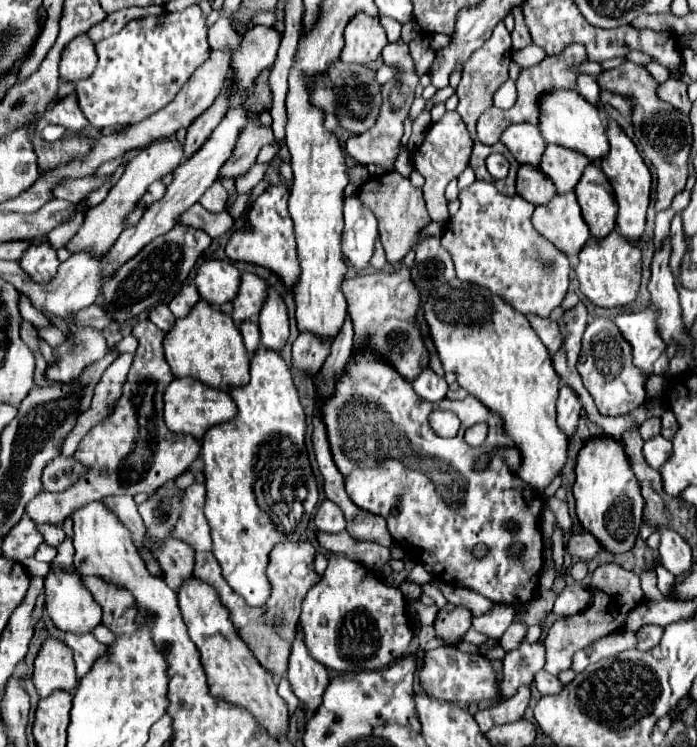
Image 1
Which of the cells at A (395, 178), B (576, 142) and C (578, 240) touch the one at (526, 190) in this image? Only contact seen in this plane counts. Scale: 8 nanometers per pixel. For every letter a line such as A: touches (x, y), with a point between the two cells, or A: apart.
A: apart
B: apart
C: touches (547, 203)

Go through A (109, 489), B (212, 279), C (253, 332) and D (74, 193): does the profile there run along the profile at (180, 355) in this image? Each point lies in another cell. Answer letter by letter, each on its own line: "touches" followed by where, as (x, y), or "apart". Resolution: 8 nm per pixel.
A: touches (165, 357)
B: touches (209, 303)
C: touches (243, 341)
D: apart

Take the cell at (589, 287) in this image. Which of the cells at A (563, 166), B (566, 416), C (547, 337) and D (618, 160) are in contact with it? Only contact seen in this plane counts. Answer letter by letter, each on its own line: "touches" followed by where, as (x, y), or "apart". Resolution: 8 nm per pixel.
A: apart
B: apart
C: apart
D: touches (625, 237)

